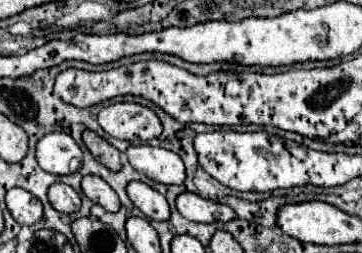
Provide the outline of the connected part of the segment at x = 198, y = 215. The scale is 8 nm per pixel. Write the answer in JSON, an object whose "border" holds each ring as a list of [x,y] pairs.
{"border":[[[181,193],[177,197],[177,209],[179,213],[197,223],[213,223],[213,221],[231,221],[235,219],[235,211],[223,203],[199,197],[195,193]]]}

